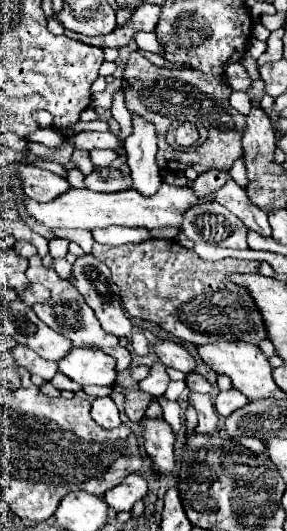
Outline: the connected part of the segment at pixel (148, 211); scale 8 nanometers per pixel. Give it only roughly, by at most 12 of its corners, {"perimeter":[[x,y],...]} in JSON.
{"perimeter":[[190,187],[134,189],[70,189],[50,203],[22,197],[56,229],[180,227],[202,201]]}

